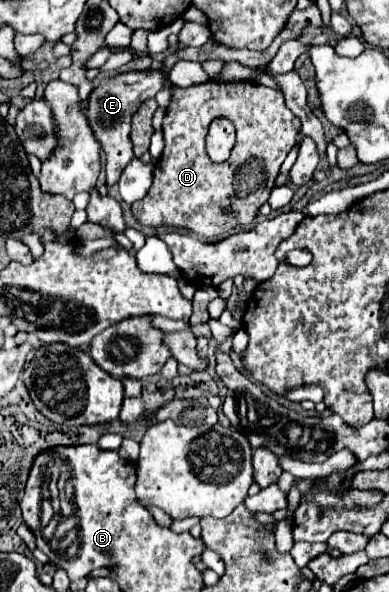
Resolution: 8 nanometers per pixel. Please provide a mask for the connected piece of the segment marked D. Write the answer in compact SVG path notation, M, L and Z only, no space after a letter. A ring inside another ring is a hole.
M247 80L239 82L205 82L189 88L173 88L173 100L167 108L163 120L163 136L165 148L161 158L155 162L153 186L147 196L139 202L133 202L133 214L143 226L167 226L167 228L187 228L201 236L217 236L233 228L241 228L253 222L257 210L267 202L271 190L275 188L275 178L279 176L279 168L289 154L289 150L297 144L297 136L301 130L299 118L287 110L283 94L275 88L265 88L259 84L251 84ZM215 118L229 118L237 130L237 142L231 150L231 156L223 164L215 164L209 160L205 152L205 136L209 124Z

